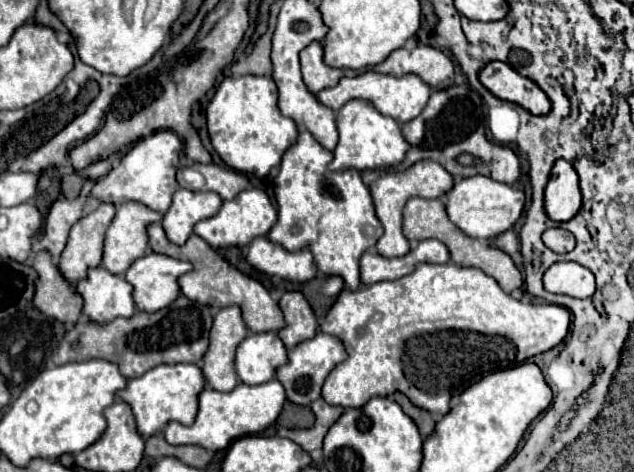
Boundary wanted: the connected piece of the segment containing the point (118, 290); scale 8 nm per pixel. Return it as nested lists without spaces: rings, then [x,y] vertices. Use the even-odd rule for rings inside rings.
[[[105,267],[91,269],[89,275],[77,283],[75,291],[83,297],[83,313],[87,315],[87,319],[91,319],[99,325],[105,325],[105,323],[113,321],[115,317],[131,317],[135,313],[135,303],[131,297],[133,287],[121,275],[109,273]]]

